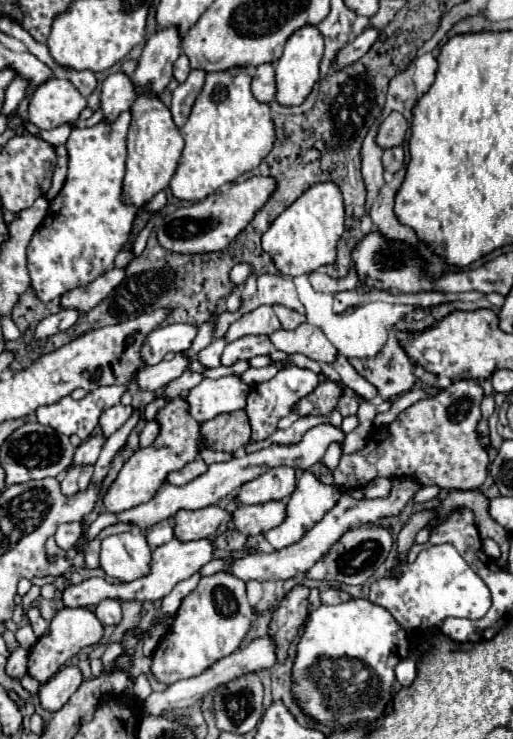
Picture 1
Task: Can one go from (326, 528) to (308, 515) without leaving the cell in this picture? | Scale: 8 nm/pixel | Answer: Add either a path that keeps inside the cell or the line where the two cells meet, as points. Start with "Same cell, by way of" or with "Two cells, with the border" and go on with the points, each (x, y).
Two cells, with the border (274, 550), (281, 550), (283, 547), (288, 547), (300, 541), (301, 537), (315, 523), (319, 523), (335, 507), (337, 501), (341, 498), (342, 492)

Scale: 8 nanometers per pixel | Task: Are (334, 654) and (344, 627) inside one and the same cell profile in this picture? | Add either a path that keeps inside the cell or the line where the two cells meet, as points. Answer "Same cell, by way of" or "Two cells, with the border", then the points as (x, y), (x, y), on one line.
Same cell, by way of (339, 641)

